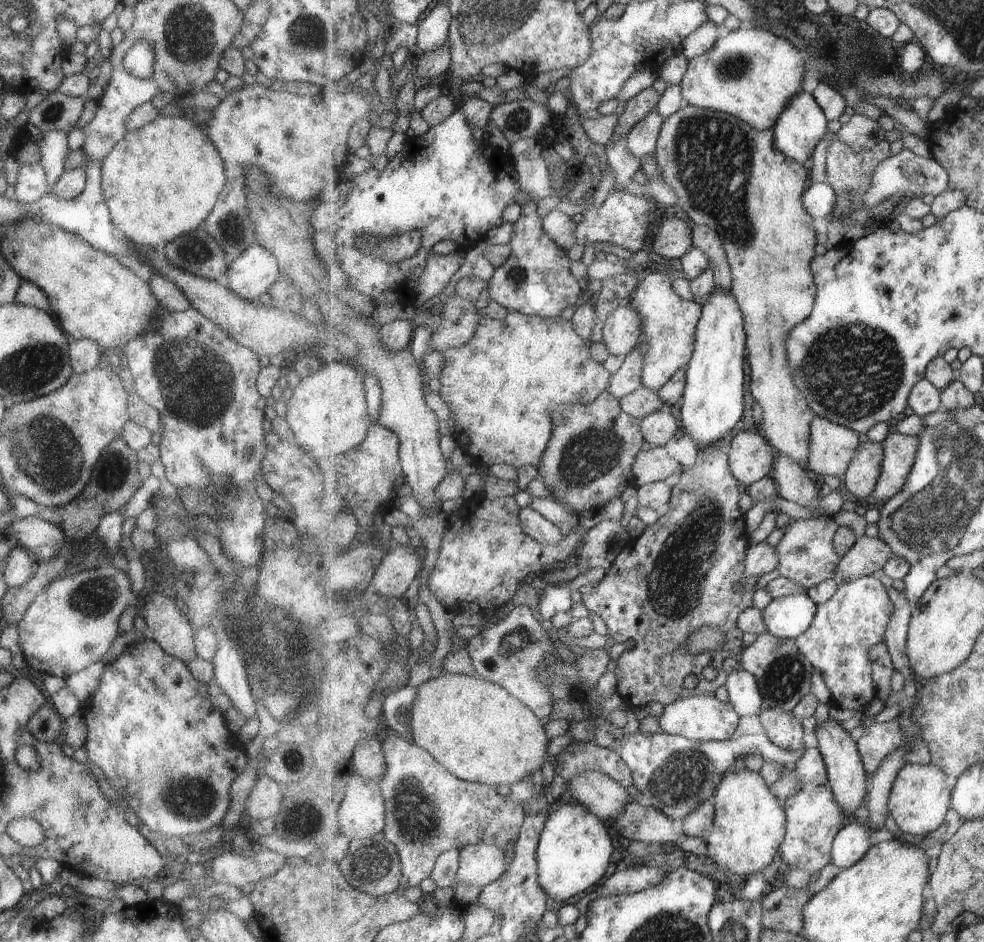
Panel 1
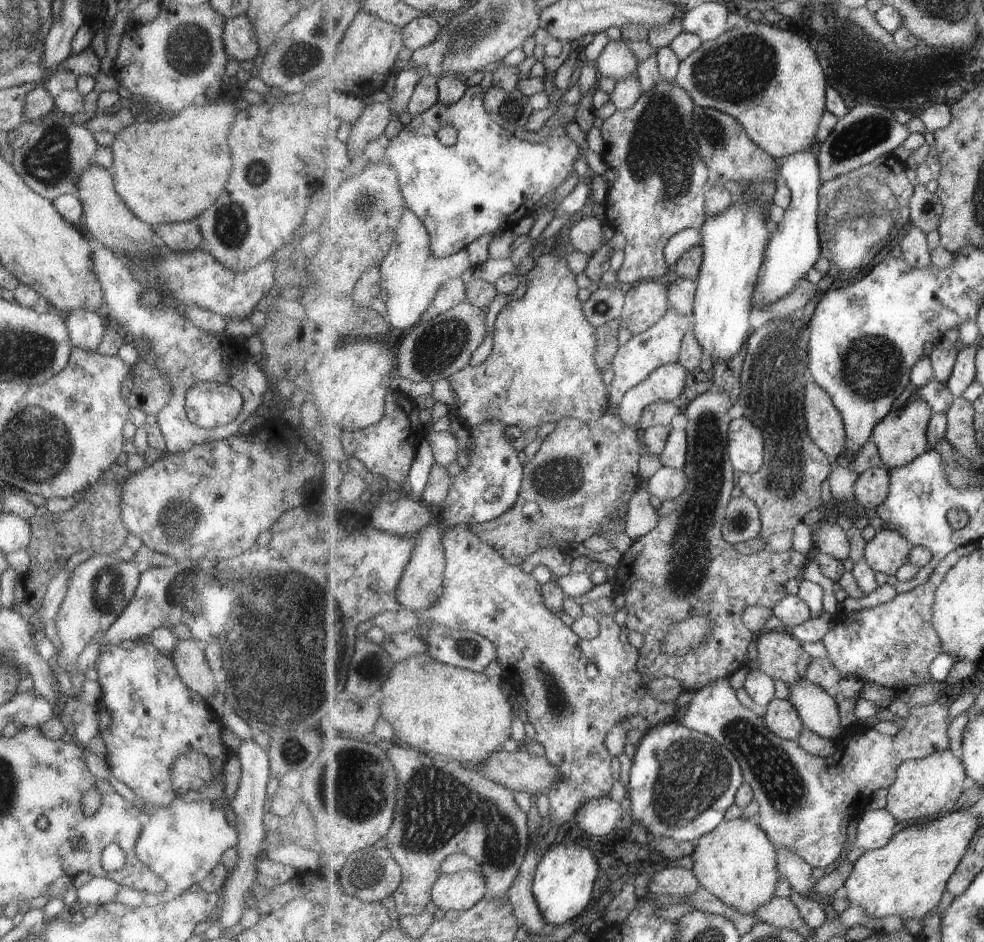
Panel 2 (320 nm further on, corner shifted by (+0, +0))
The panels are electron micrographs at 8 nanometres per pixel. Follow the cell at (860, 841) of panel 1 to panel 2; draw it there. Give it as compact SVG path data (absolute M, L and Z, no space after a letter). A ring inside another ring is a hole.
M889 809L866 810L861 816L855 845L867 851L880 849L898 833L900 822L889 812Z

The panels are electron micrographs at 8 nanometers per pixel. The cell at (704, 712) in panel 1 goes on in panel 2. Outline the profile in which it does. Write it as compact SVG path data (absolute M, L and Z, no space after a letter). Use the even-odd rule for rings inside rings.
M729 677L720 678L699 689L692 696L688 709L679 722L700 733L712 736L725 748L731 749L743 769L745 782L751 785L755 799L759 804L758 813L751 819L776 844L777 850L787 847L795 851L812 867L827 868L833 864L845 844L847 844L847 826L851 819L866 812L871 796L879 789L888 790L898 778L898 768L908 760L917 760L929 756L939 749L949 749L947 736L947 716L950 701L937 698L927 706L912 708L903 729L896 735L887 735L875 728L864 727L862 723L843 730L837 740L836 751L831 756L817 756L803 748L800 742L777 736L758 712L747 708L739 700L737 691L731 686Z

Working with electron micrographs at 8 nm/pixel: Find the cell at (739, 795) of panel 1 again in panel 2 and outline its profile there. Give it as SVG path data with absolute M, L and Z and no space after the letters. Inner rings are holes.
M744 818L725 820L713 832L702 836L699 846L692 854L693 869L701 886L711 894L725 901L727 906L744 915L755 915L761 908L770 903L776 896L780 879L778 869L778 850L776 844L755 824L752 819Z

